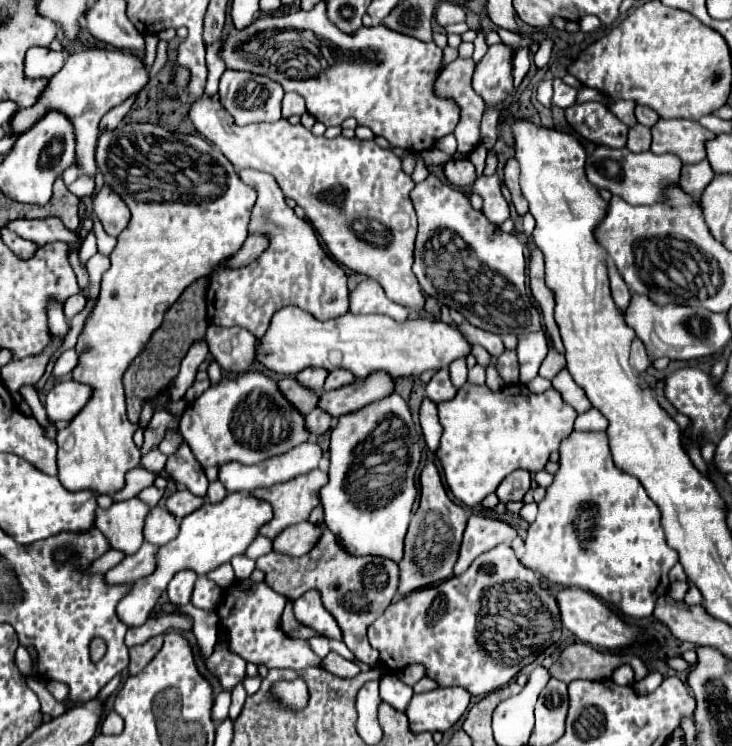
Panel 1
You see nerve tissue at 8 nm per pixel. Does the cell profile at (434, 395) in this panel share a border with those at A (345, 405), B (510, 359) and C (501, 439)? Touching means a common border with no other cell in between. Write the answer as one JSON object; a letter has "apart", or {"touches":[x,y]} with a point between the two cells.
{"A":"apart","B":"apart","C":{"touches":[449,399]}}

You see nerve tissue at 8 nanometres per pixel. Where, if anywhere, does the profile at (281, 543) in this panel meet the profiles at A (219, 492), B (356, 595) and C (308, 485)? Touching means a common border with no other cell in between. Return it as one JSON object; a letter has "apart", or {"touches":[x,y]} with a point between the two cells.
{"A":"apart","B":{"touches":[302,554]},"C":{"touches":[288,526]}}

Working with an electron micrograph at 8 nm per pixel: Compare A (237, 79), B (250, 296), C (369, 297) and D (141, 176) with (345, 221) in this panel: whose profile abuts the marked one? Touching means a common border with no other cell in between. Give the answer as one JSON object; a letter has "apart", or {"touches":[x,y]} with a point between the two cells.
{"A":{"touches":[240,124]},"B":{"touches":[322,243]},"C":{"touches":[387,295]},"D":{"touches":[219,150]}}

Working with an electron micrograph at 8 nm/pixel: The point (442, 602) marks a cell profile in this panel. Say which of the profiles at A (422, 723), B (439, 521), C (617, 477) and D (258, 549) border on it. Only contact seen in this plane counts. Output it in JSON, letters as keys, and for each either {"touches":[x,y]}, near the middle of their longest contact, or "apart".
{"A":{"touches":[457,686]},"B":{"touches":[424,587]},"C":{"touches":[536,571]},"D":"apart"}

